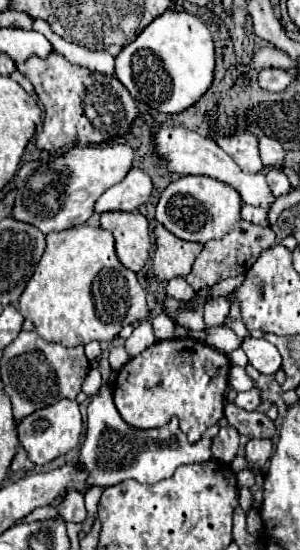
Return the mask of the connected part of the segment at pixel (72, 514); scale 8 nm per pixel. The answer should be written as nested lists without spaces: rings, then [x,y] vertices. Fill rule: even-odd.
[[[68,493],[62,499],[62,503],[56,505],[56,509],[64,517],[64,521],[72,521],[72,523],[82,523],[88,517],[88,513],[84,509],[84,495],[82,493]]]

